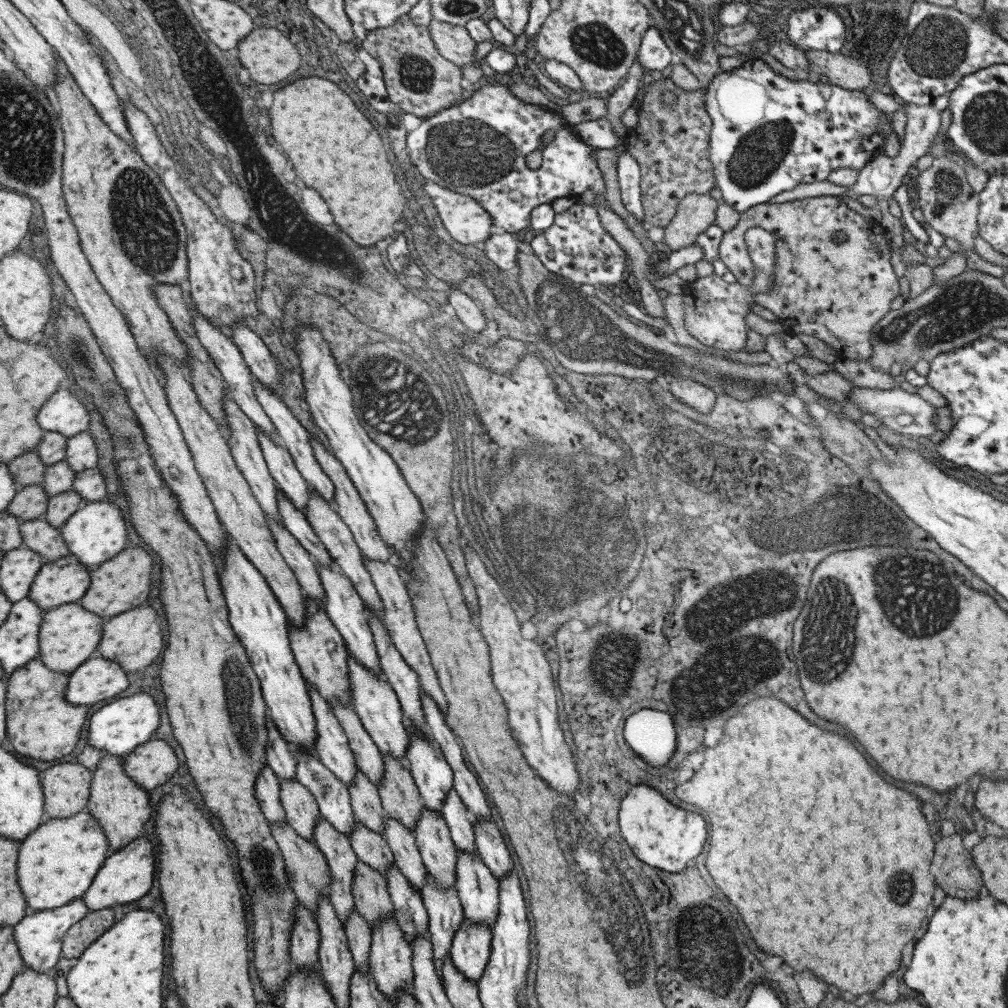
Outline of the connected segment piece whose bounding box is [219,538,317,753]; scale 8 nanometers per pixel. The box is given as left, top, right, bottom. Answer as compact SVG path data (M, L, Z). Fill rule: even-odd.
M231 538L224 549L224 562L219 566L219 582L230 624L261 684L268 716L288 744L301 751L315 753L316 723L307 684L290 648L288 618L262 573L246 559Z

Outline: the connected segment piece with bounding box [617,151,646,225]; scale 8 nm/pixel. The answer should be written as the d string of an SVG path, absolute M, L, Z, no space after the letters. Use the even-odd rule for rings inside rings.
M623 152L617 161L617 172L624 206L642 225L646 225L641 201L641 172L637 160L629 152Z

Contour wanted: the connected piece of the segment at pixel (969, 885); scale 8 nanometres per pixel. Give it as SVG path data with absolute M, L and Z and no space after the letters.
M958 832L942 836L936 844L936 858L932 860L932 874L945 894L956 898L975 898L983 885L980 869L971 853L964 849Z

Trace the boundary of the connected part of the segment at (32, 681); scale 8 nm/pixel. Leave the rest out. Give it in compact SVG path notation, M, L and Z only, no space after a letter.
M36 658L16 669L7 679L6 740L14 752L38 760L56 760L74 750L82 726L88 720L88 706L70 704L65 699L68 677L64 672L48 669L40 658Z

